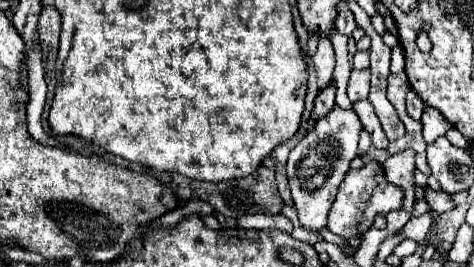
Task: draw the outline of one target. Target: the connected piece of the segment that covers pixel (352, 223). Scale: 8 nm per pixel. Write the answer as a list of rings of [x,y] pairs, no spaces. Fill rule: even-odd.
[[[372,158],[362,168],[348,170],[348,174],[344,176],[328,216],[328,230],[344,238],[360,238],[366,230],[372,228],[372,222],[378,214],[386,216],[388,212],[398,210],[402,206],[402,200],[404,200],[404,190],[388,182],[382,164]]]

